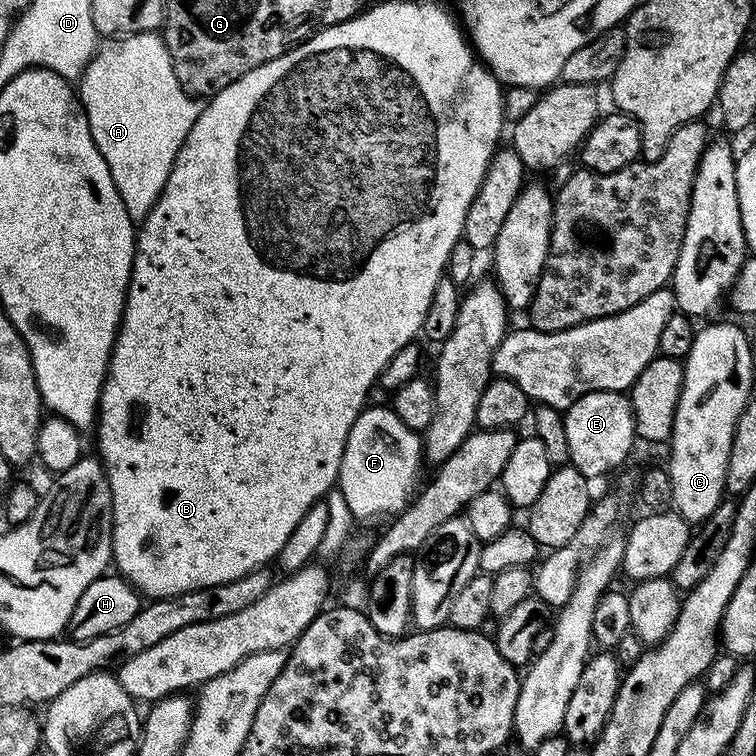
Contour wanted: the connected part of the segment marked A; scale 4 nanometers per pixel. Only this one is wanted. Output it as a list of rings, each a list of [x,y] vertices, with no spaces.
[[[159,31],[112,38],[105,44],[108,45],[101,47],[89,62],[80,88],[78,84],[80,104],[88,119],[94,146],[98,146],[98,154],[106,158],[106,166],[110,166],[116,184],[163,186],[166,178],[170,178],[178,150],[182,150],[186,142],[186,134],[190,134],[194,122],[198,122],[201,101],[180,89]]]

